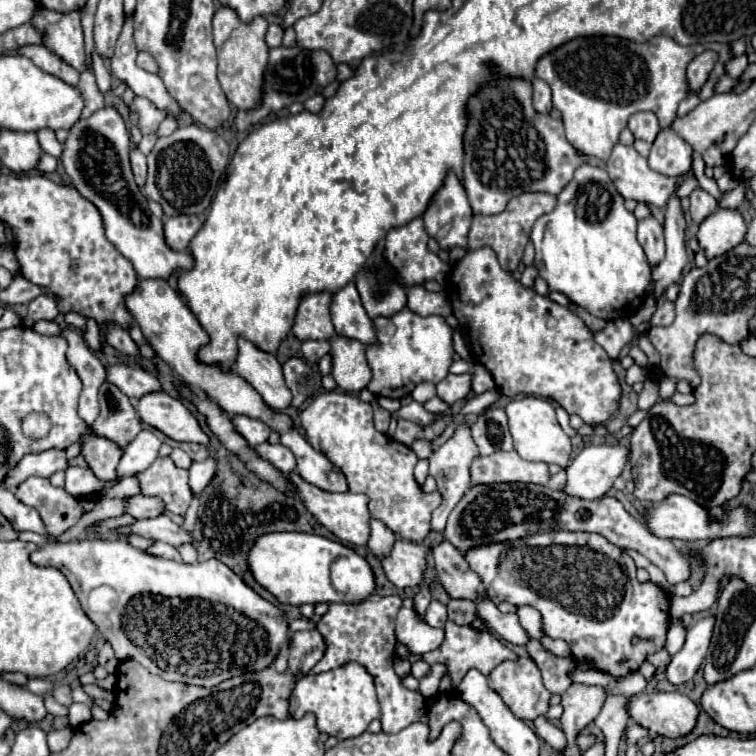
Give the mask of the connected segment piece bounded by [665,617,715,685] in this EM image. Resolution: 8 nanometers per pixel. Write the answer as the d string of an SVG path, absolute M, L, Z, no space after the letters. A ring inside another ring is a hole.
M707 617L701 621L695 621L689 629L687 629L687 637L685 637L685 645L683 649L671 659L667 671L665 671L665 679L671 685L683 685L689 679L693 679L693 675L697 673L701 661L707 655L709 643L711 643L711 631L713 631L715 619Z

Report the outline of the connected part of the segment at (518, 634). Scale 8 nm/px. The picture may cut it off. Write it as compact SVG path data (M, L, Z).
M481 599L477 603L479 617L507 643L511 645L525 645L529 641L527 631L519 625L519 619L515 613L501 613L495 603L489 599Z

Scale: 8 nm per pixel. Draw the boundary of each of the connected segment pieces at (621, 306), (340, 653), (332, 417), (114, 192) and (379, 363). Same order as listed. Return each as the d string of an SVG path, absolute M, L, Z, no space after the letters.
M583 163L575 171L573 181L559 193L557 209L537 219L531 231L531 241L535 245L535 267L539 277L547 281L549 291L567 295L573 303L605 321L629 319L643 305L651 281L651 265L647 265L637 241L637 219L625 209L623 197L617 193L605 169Z
M371 595L361 603L331 603L327 613L317 623L317 631L325 639L325 655L311 671L311 673L329 671L347 661L361 663L367 669L367 673L373 675L381 705L381 725L385 733L397 733L407 725L421 721L427 713L425 697L419 691L409 691L407 687L403 687L401 679L393 671L395 645L397 645L395 615L399 609L401 609L399 595L387 595L387 597Z
M327 391L311 401L299 417L307 441L343 471L351 493L369 497L369 511L397 537L421 543L431 531L431 511L439 507L439 493L423 493L413 477L417 455L403 443L379 433L373 425L373 409L355 395Z
M103 107L91 117L79 119L69 129L69 137L63 143L61 165L81 197L99 209L107 239L133 263L139 279L167 279L175 269L191 269L191 253L175 253L167 247L163 221L151 213L147 197L133 179L129 165L129 131L113 107Z
M403 309L395 313L395 317L377 317L373 325L379 337L379 345L367 347L367 361L373 371L373 379L367 387L371 393L375 393L377 397L383 395L391 399L401 399L409 395L421 381L439 383L443 377L447 377L455 351L453 329L443 317L421 317L411 309Z

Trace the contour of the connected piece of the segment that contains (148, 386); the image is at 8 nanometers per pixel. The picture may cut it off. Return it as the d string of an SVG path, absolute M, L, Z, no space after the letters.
M123 363L109 365L105 381L119 387L127 397L137 397L137 399L161 389L159 381L151 373L147 373L141 367L129 367Z

